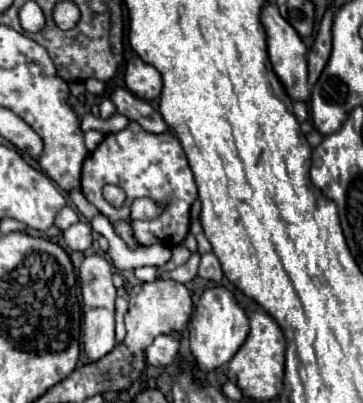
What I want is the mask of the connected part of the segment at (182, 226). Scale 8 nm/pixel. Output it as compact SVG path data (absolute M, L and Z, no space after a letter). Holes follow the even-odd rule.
M129 120L125 130L107 134L103 142L85 158L81 174L81 192L105 218L109 218L109 222L129 220L129 206L135 198L141 196L149 196L165 204L165 212L155 220L131 220L133 236L139 244L165 242L169 246L175 246L177 242L183 242L189 232L189 208L197 200L197 186L177 136L169 130L161 134L147 132L135 120ZM105 184L115 184L127 194L127 200L121 208L111 206L103 198L101 190Z

